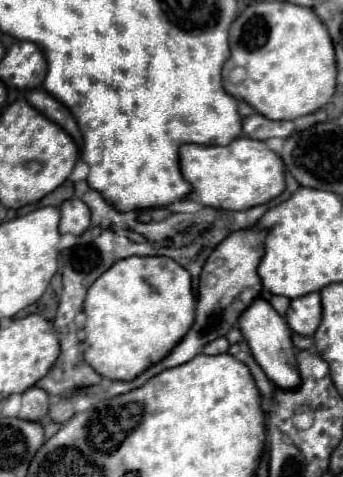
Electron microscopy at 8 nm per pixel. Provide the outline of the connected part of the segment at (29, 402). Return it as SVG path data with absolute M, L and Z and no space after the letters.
M30 387L22 393L22 407L18 417L20 419L44 419L48 413L48 405L50 405L50 397L44 389L40 387Z

